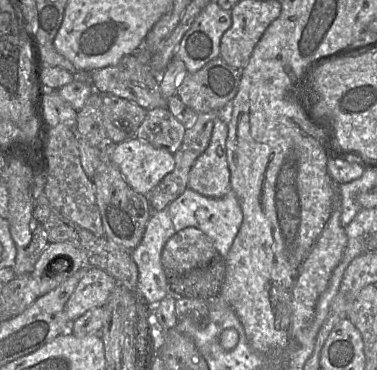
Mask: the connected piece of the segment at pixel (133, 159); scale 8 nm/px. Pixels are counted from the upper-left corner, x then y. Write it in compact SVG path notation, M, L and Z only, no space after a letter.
M137 137L112 143L111 160L128 185L144 196L175 166L172 153Z

